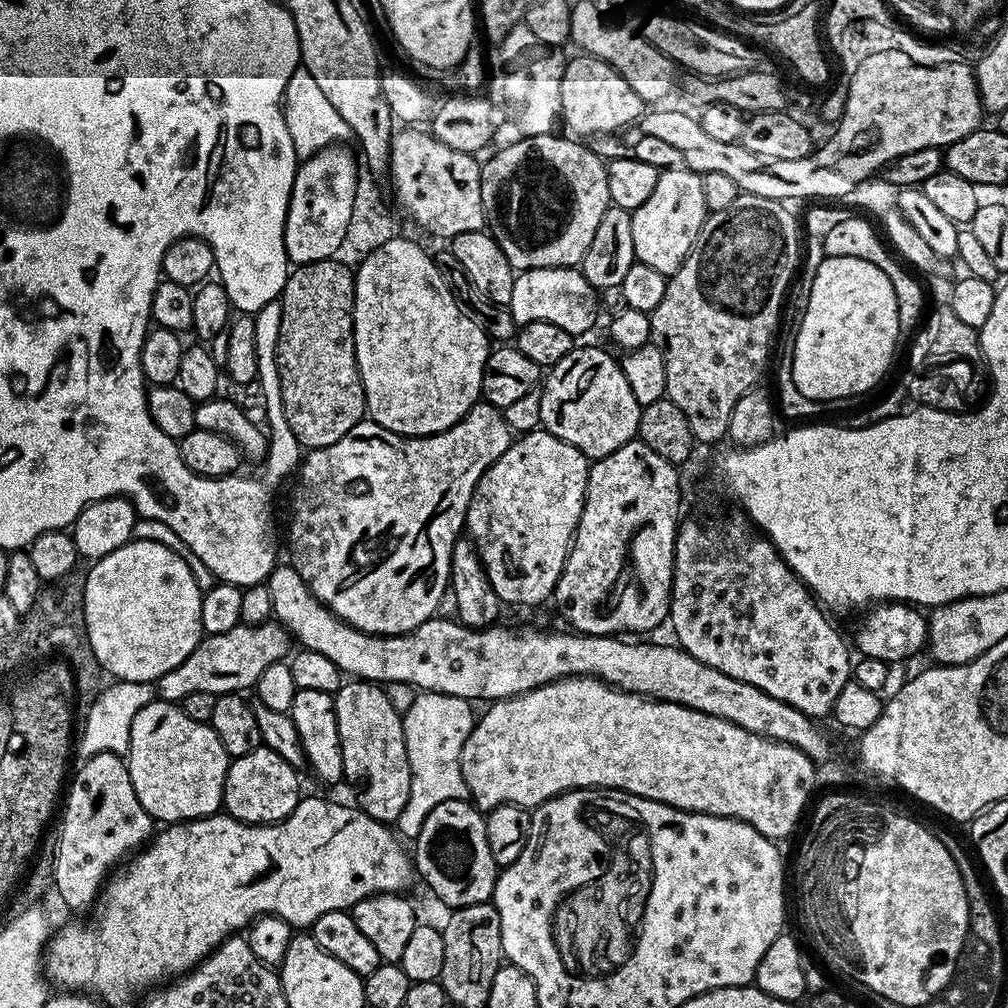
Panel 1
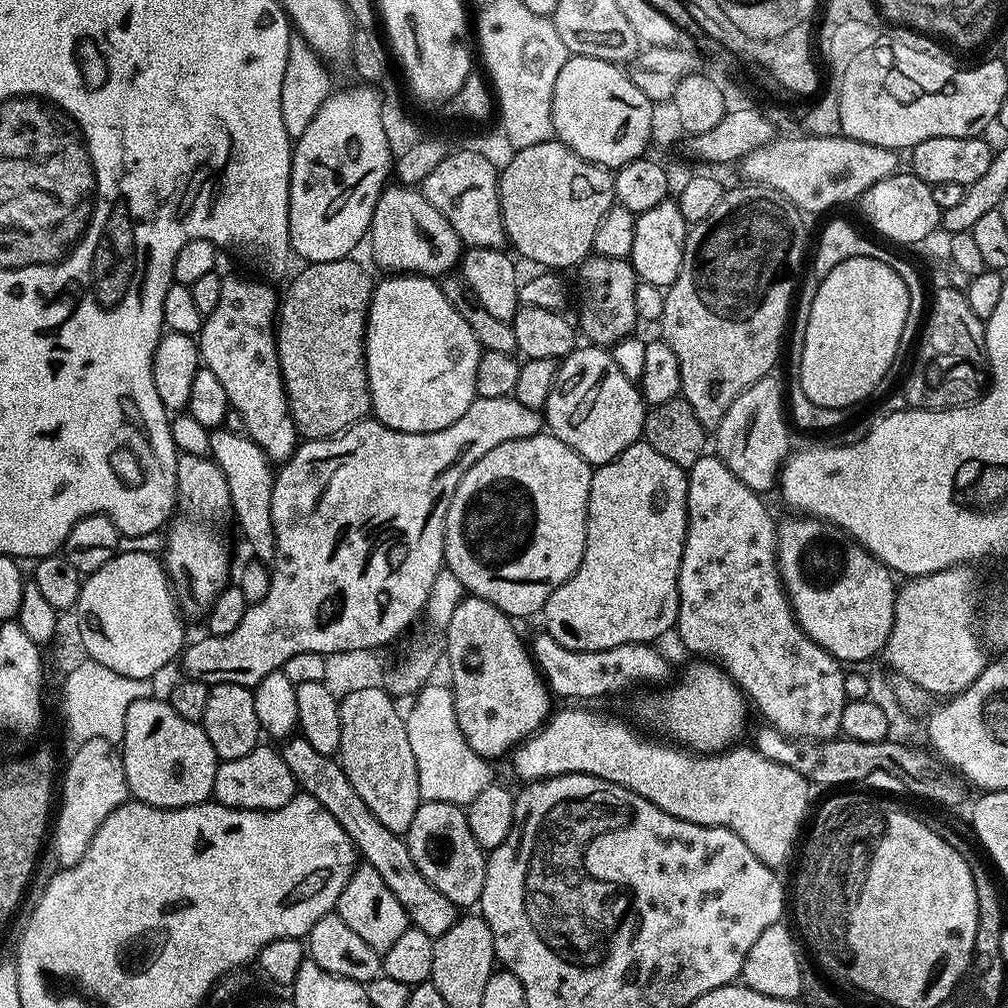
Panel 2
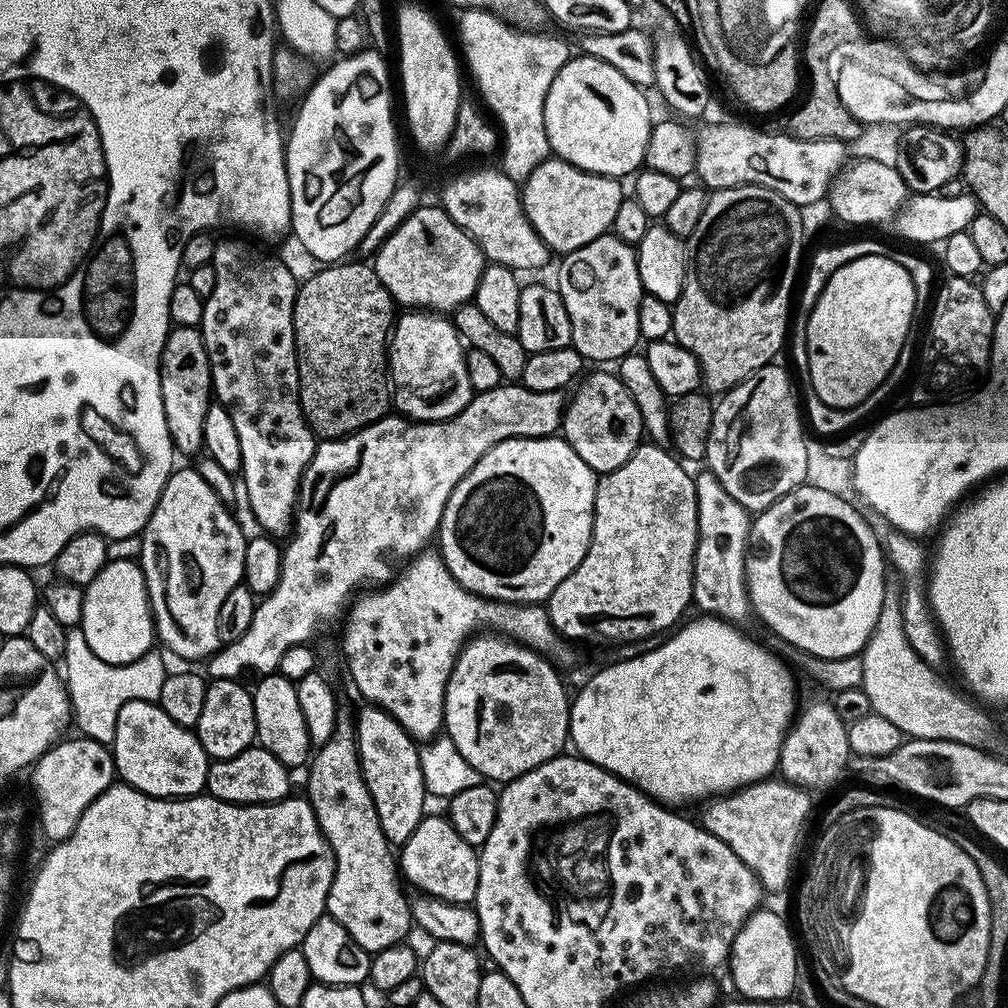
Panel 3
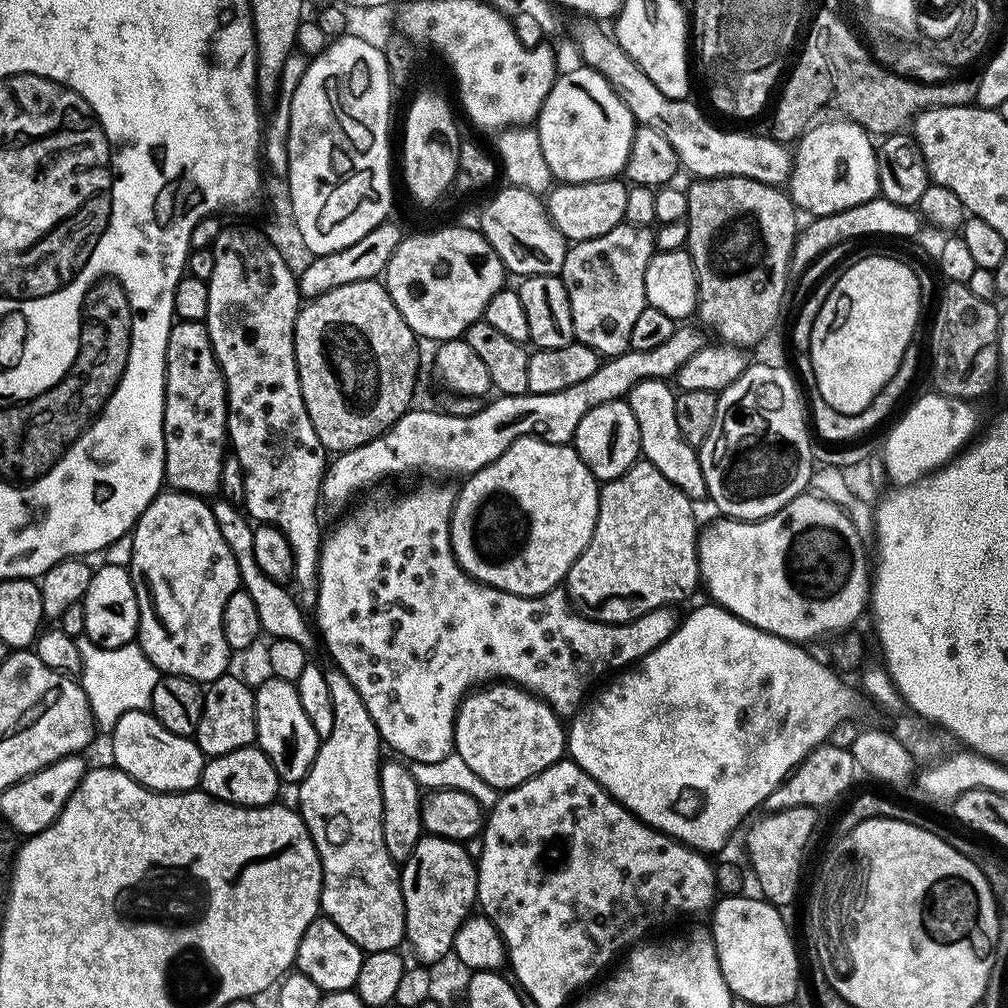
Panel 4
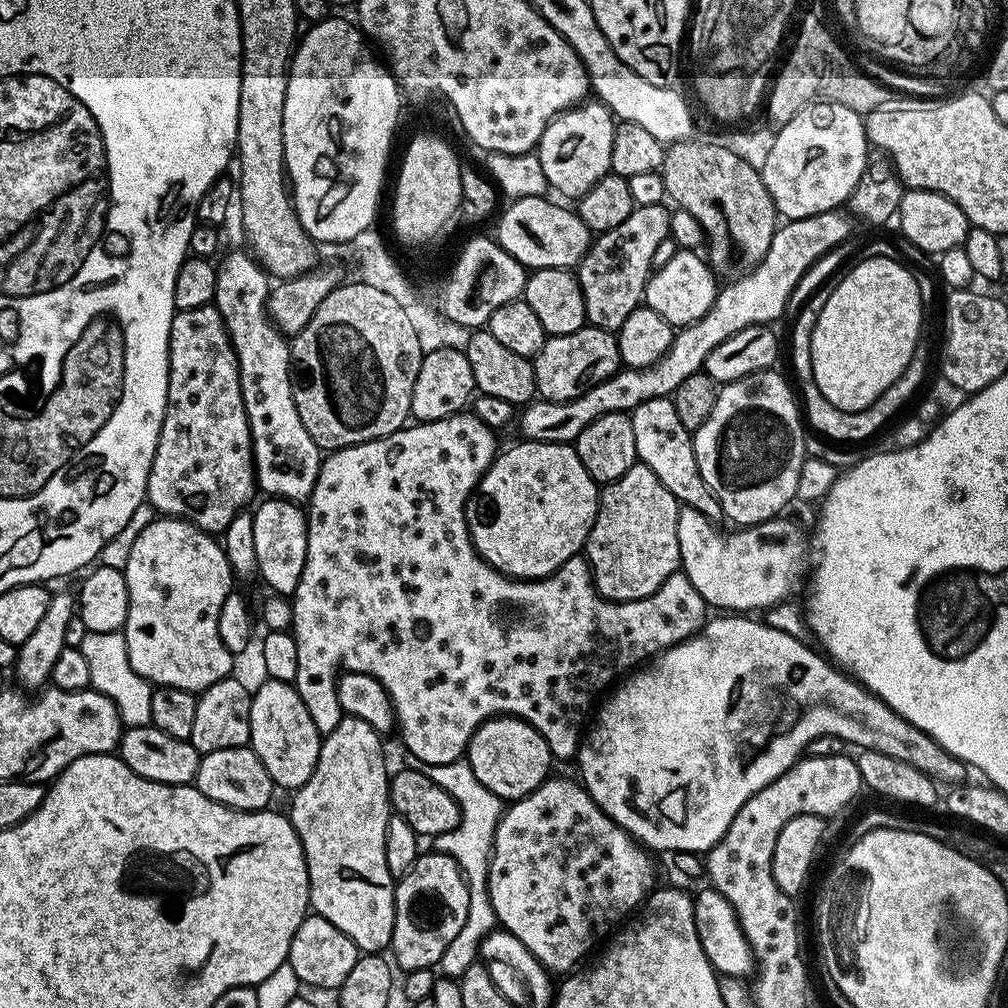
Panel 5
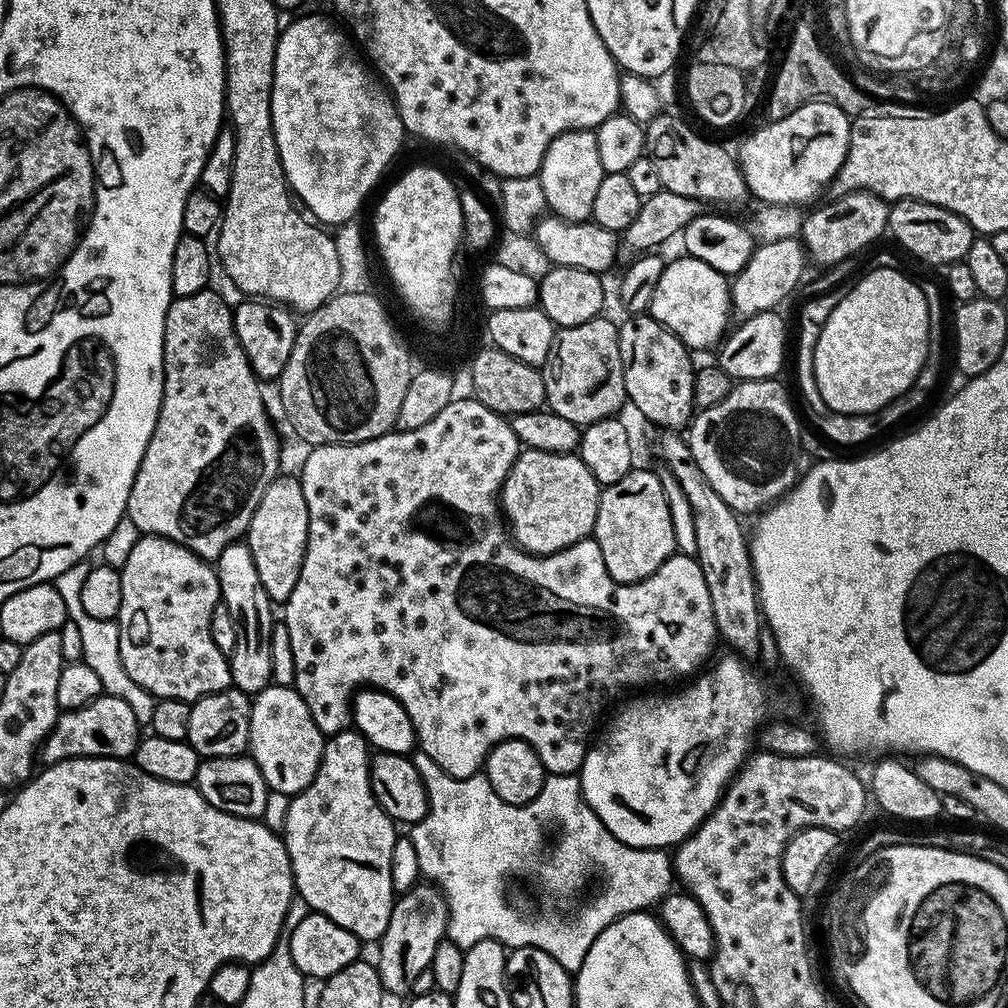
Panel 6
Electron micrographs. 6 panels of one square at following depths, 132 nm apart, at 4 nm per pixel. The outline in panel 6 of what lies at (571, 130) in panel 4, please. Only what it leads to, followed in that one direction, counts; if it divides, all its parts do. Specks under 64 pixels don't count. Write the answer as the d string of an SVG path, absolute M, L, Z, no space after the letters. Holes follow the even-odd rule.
M592 130L567 132L546 150L542 166L538 173L542 182L542 194L546 194L547 211L553 216L560 216L569 222L588 220L594 210L594 197L598 194L598 185L605 176L602 162L598 158L598 142Z

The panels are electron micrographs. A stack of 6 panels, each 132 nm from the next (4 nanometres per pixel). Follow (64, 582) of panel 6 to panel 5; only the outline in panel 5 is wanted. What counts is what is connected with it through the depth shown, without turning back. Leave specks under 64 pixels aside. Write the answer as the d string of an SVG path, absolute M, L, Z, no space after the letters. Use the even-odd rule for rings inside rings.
M123 631L119 632L87 632L82 638L79 648L86 654L86 663L90 665L91 687L101 692L116 704L120 719L128 728L146 728L152 723L150 714L150 698L153 685L144 680L130 666L130 658L126 654L126 642Z

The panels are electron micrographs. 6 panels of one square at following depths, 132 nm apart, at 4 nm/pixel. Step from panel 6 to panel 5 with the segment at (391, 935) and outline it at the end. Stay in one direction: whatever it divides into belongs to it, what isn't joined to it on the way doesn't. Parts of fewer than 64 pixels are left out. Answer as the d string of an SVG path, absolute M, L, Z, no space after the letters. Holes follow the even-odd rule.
M435 850L427 852L417 856L412 869L395 881L396 917L390 953L395 967L404 968L405 973L439 965L446 946L466 926L466 914L470 910L470 890L458 862Z

